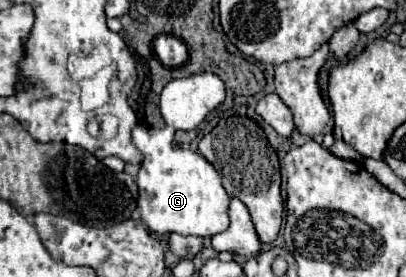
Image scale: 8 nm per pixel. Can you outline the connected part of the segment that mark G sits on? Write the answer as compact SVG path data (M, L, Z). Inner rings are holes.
M137 126L133 132L133 144L143 154L141 170L137 174L139 186L139 214L145 226L155 234L183 234L213 238L229 226L229 196L221 186L217 170L199 154L173 146L175 130L171 126L155 130L149 126Z

